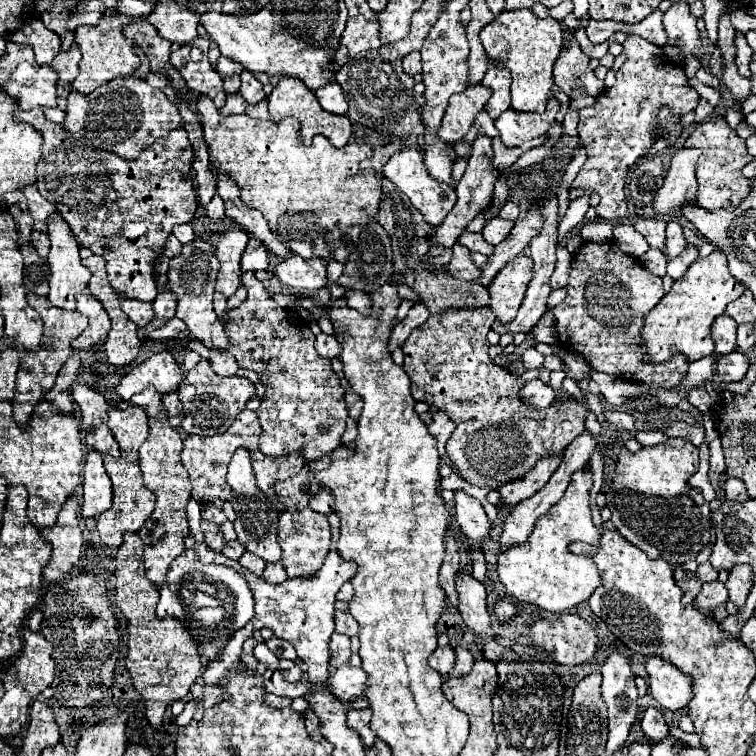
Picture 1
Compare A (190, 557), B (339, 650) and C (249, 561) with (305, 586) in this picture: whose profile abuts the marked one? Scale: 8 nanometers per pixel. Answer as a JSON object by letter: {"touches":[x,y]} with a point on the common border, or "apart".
{"A":{"touches":[242,626]},"B":{"touches":[329,651]},"C":{"touches":[251,571]}}

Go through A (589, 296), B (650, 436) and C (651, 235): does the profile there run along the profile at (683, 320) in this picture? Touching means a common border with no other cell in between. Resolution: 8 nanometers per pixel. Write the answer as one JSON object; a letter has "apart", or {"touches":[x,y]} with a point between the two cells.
{"A":{"touches":[642,347]},"B":"apart","C":"apart"}

